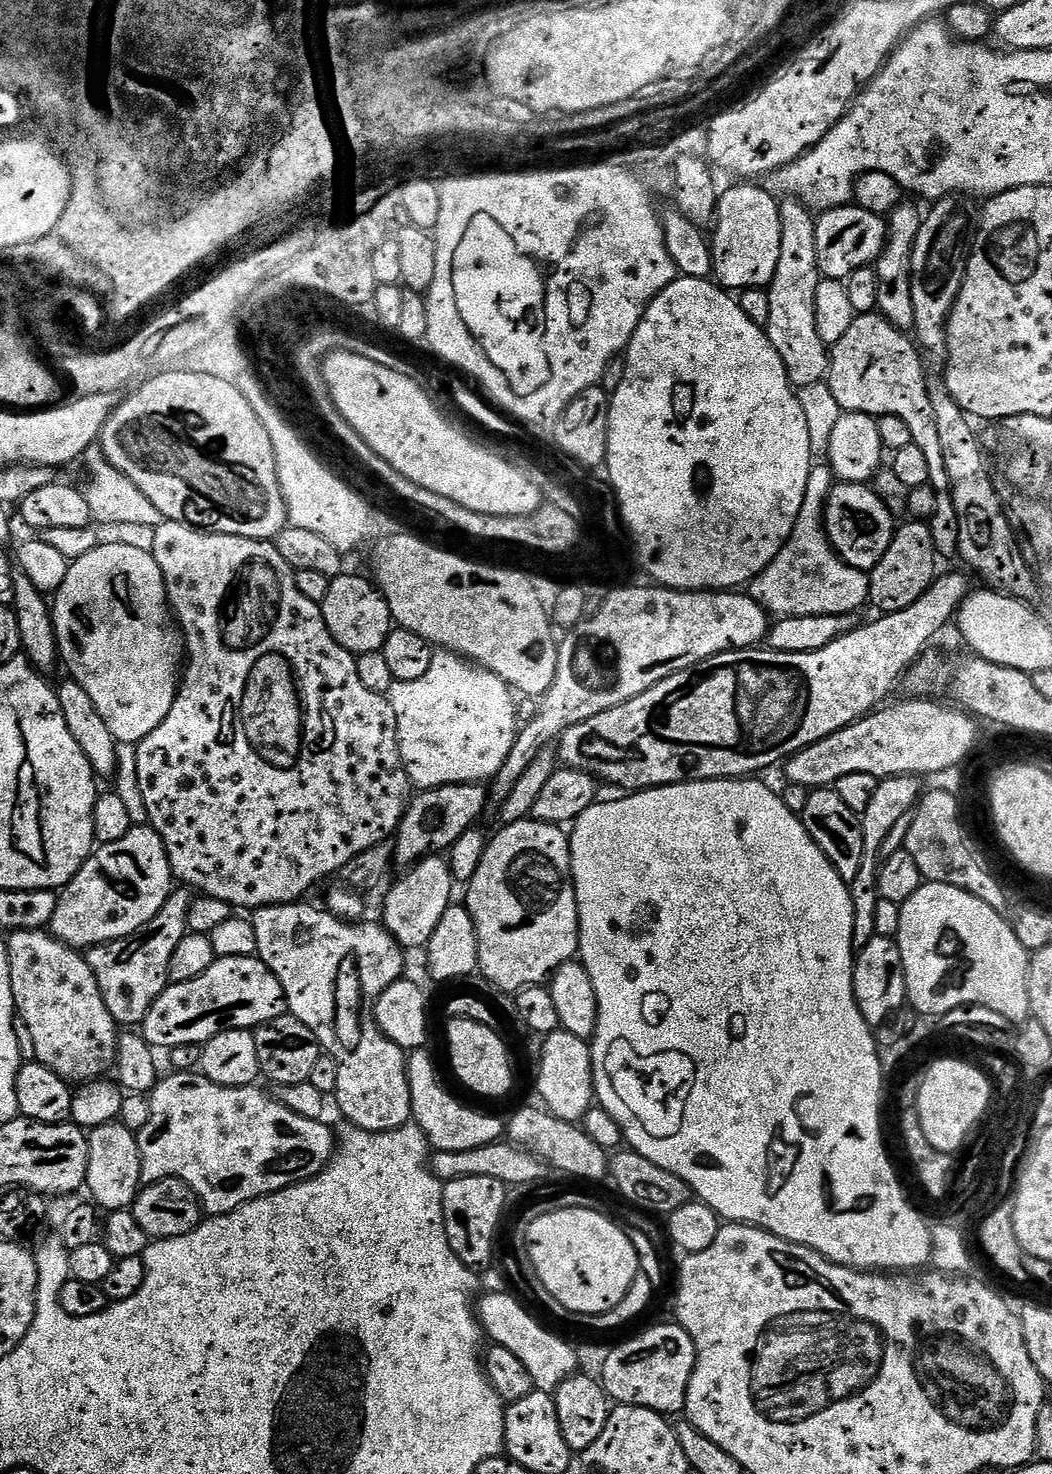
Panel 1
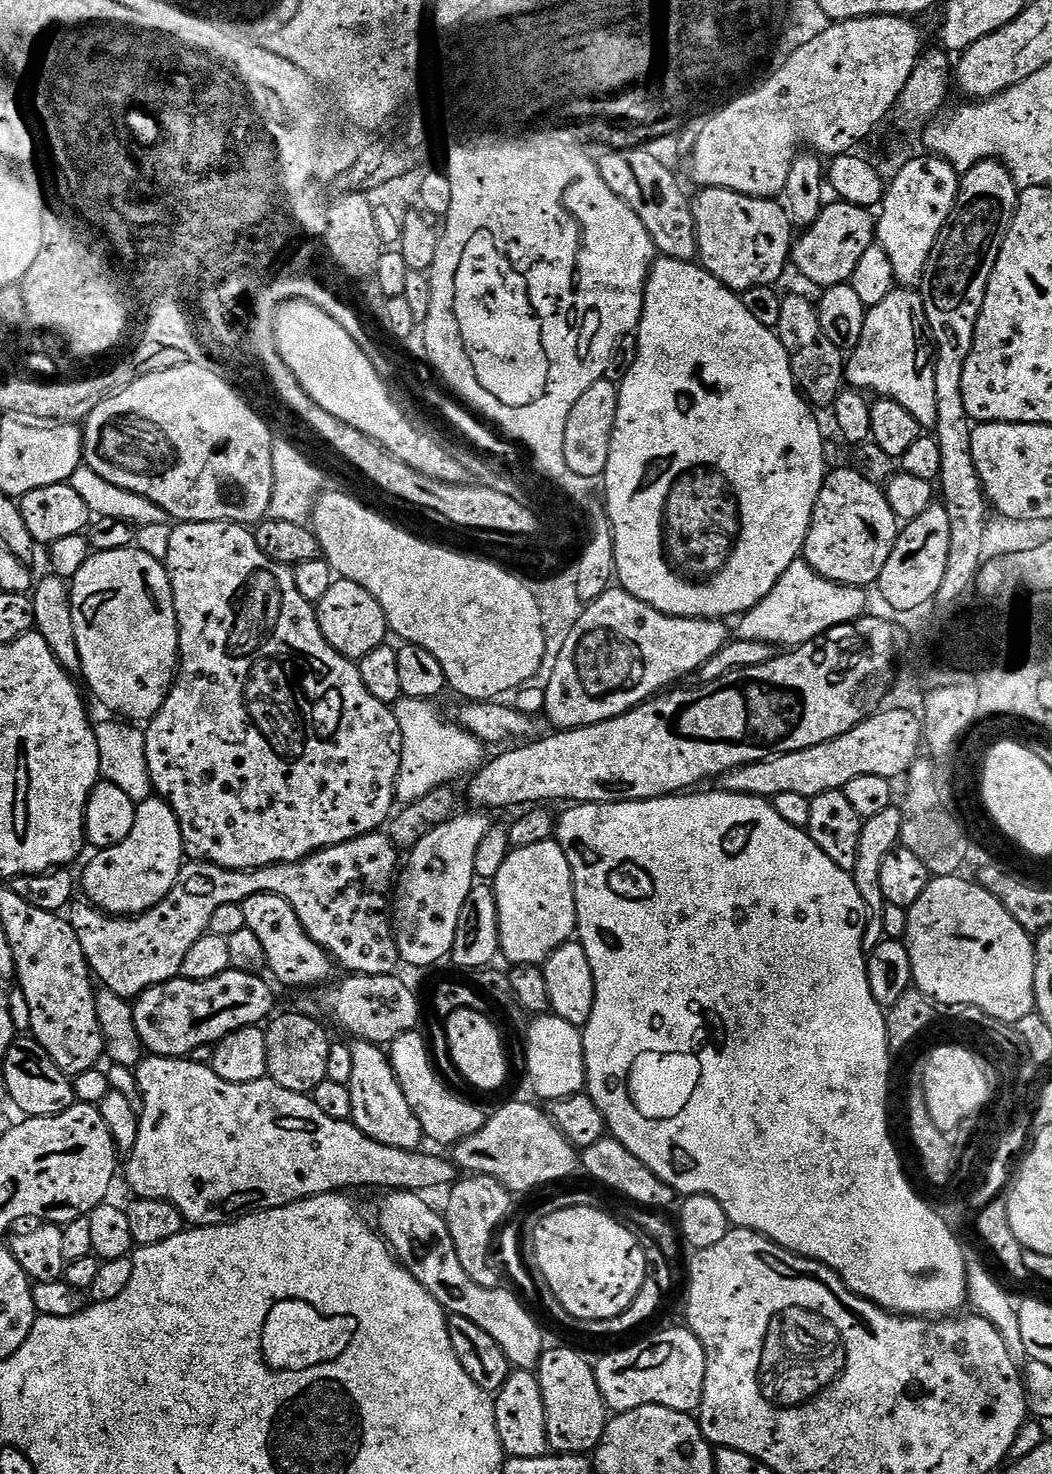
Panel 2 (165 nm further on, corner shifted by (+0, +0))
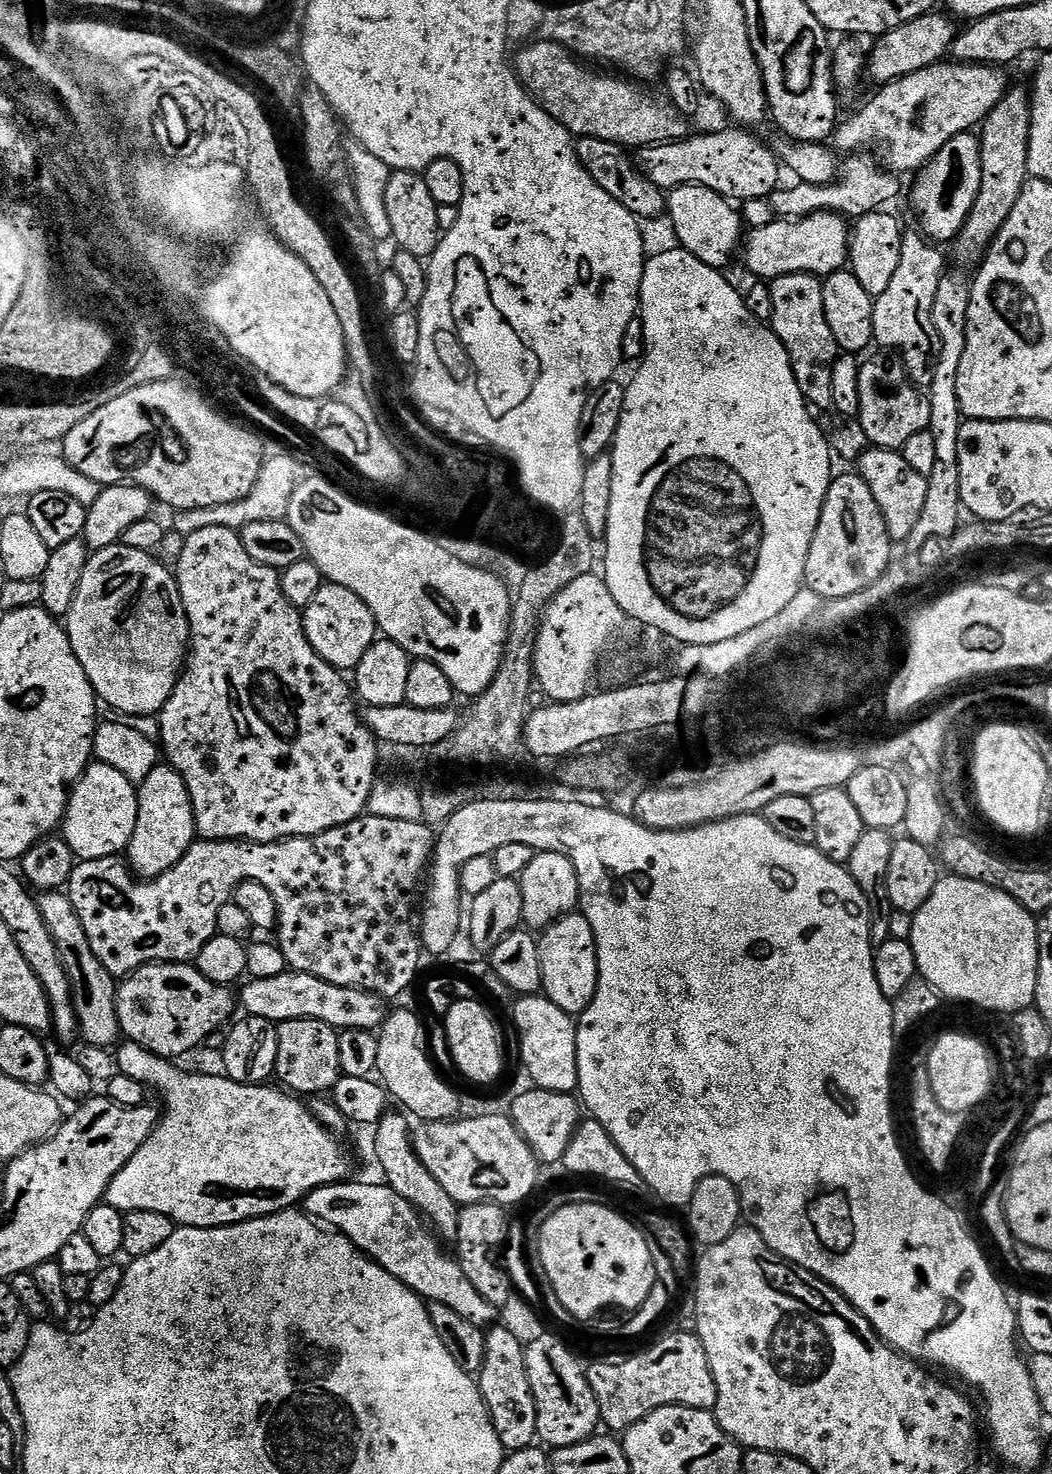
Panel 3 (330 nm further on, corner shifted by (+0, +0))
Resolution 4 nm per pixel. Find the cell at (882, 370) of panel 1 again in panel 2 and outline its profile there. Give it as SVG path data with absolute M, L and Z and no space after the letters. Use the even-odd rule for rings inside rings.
M903 286L893 287L882 302L871 305L864 317L862 338L847 357L846 380L853 389L865 393L877 392L877 397L896 400L906 406L910 414L914 414L921 429L932 430L938 418L935 408L934 352L930 347L927 327L916 329L916 323L921 323L923 315L924 303L919 291Z

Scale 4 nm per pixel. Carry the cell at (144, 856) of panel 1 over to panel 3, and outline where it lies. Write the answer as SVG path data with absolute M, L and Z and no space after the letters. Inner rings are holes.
M157 766L152 769L145 780L138 785L136 797L138 798L138 822L134 826L134 834L126 849L126 860L137 877L153 880L155 876L166 874L166 870L173 868L186 854L186 850L190 850L190 846L196 843L198 837L194 806L182 774L178 774L178 770L174 770L171 766Z

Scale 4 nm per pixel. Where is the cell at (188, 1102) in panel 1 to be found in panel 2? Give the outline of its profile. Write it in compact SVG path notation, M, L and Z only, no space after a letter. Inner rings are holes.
M145 1055L144 1059L136 1065L135 1075L137 1086L140 1088L140 1096L143 1100L140 1112L140 1129L136 1145L133 1146L128 1160L128 1184L132 1187L132 1196L141 1200L165 1200L175 1204L177 1210L184 1215L185 1221L192 1226L207 1226L210 1224L226 1224L240 1219L241 1216L251 1216L253 1212L265 1212L271 1208L281 1208L287 1204L293 1204L299 1200L309 1200L312 1196L321 1196L327 1192L344 1192L352 1190L348 1188L384 1188L383 1190L395 1190L398 1192L414 1192L417 1194L429 1194L435 1188L451 1189L458 1179L458 1168L451 1159L443 1160L440 1156L431 1156L425 1150L407 1152L398 1150L394 1146L382 1146L374 1142L362 1130L358 1130L355 1124L348 1120L335 1120L323 1112L313 1100L311 1095L294 1090L286 1090L278 1086L270 1078L258 1082L246 1082L235 1084L218 1078L211 1066L207 1063L199 1064L196 1058L177 1058L175 1056Z

